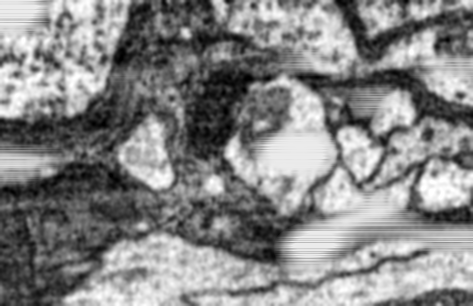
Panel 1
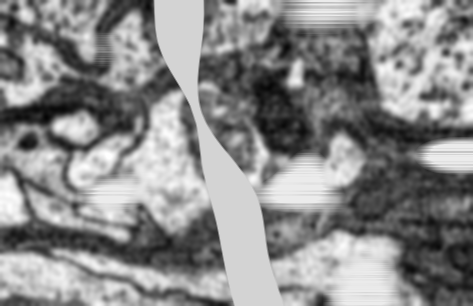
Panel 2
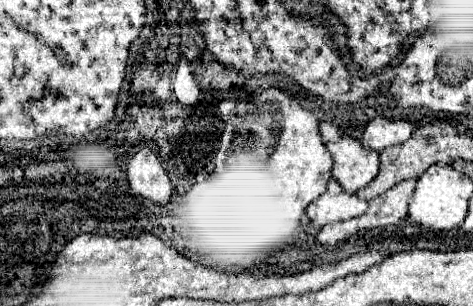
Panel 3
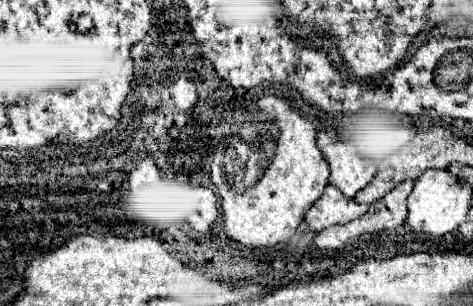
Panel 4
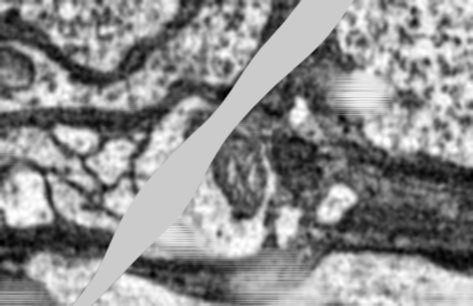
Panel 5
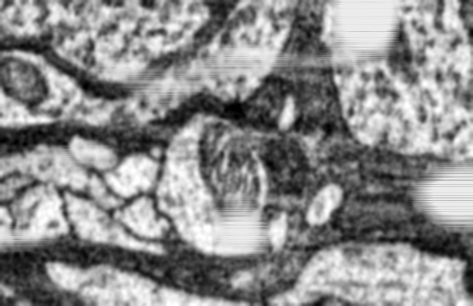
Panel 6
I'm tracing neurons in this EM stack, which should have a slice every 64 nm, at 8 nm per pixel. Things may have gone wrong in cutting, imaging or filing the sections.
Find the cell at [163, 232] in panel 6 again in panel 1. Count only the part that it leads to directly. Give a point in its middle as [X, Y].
[338, 194]

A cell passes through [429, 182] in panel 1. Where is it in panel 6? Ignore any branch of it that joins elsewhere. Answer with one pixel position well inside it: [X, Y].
[38, 212]

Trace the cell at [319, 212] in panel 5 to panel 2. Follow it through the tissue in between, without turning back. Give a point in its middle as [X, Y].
[345, 160]

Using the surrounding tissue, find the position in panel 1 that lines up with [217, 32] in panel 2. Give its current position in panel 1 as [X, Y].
[275, 37]

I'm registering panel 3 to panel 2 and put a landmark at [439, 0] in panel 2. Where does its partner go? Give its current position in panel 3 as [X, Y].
[58, 6]

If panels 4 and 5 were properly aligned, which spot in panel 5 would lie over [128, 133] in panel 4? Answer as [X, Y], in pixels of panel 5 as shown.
[357, 143]

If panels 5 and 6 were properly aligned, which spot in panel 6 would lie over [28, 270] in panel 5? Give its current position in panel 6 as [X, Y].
[31, 272]

